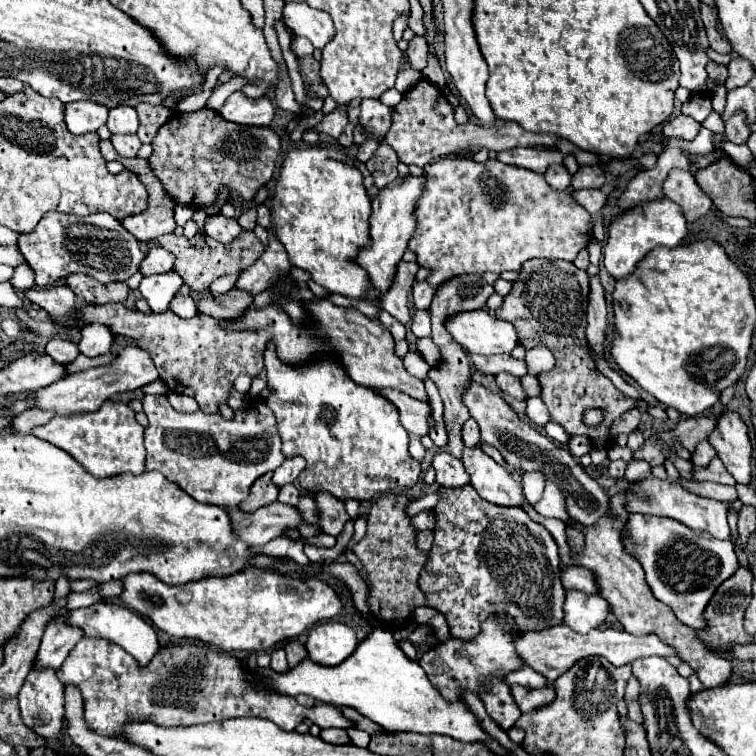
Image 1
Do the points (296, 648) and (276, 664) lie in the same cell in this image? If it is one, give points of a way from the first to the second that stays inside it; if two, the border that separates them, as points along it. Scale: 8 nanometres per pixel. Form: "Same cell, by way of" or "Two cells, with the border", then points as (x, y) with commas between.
Two cells, with the border (282, 645), (287, 656), (289, 667)

